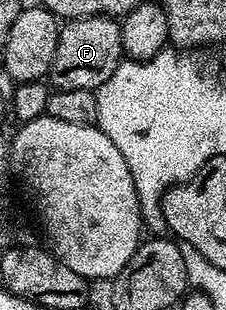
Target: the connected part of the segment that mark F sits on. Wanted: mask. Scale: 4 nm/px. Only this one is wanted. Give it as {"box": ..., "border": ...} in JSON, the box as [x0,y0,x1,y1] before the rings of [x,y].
{"box":[48,16,124,92],"border":[[[84,16],[80,20],[69,21],[58,34],[56,58],[52,58],[52,66],[48,73],[49,83],[60,92],[94,92],[104,82],[108,82],[108,78],[112,78],[112,74],[124,60],[121,29],[121,23],[108,16]]]}

